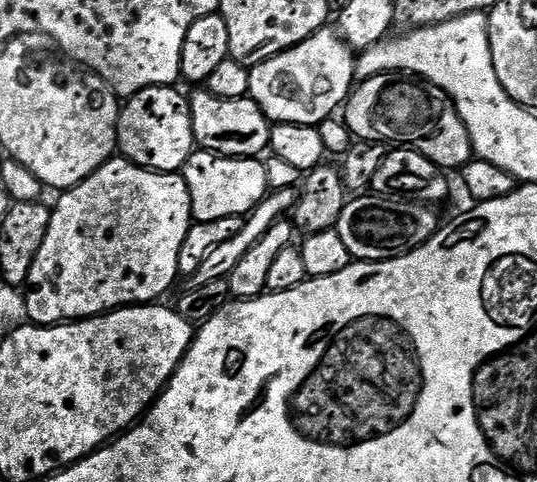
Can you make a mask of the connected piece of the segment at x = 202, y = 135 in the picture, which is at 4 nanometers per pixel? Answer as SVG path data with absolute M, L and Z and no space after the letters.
M197 88L189 98L191 108L191 124L193 125L194 143L202 150L210 150L213 154L222 154L228 158L255 158L264 155L269 150L269 132L271 123L265 117L265 113L255 104L253 99L246 96L227 100L214 94L210 94L208 89Z

